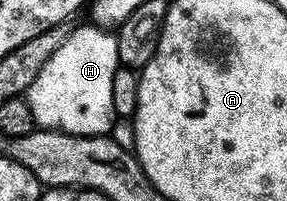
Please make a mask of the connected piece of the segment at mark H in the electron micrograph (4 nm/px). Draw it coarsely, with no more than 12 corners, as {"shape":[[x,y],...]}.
{"shape":[[85,22],[38,70],[36,128],[113,130],[109,29]]}

